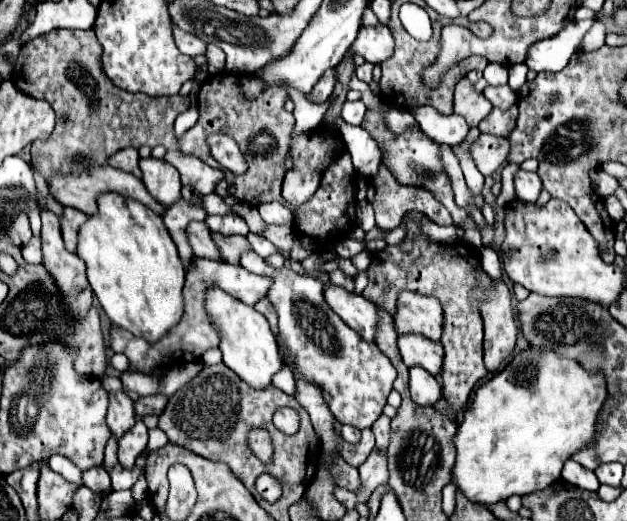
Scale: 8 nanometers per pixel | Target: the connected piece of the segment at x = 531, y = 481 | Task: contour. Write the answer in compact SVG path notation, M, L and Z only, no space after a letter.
M530 347L518 353L504 371L476 389L474 399L452 439L456 447L452 483L472 503L482 505L506 501L512 495L528 495L538 489L546 489L560 477L564 459L592 441L596 417L604 399L606 381L600 373L588 373L576 361L558 357L550 349Z

